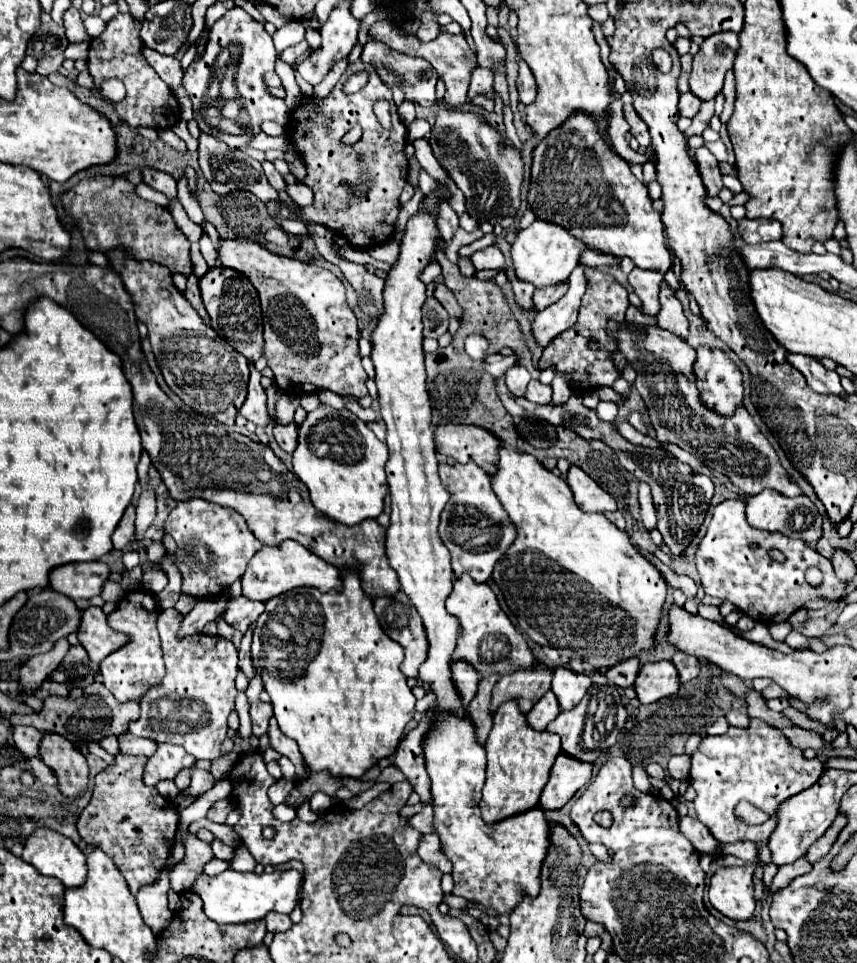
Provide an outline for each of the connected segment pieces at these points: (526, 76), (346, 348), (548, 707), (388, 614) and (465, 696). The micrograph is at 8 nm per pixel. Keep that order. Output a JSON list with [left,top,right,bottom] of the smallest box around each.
[[516,59,536,105],[218,239,368,397],[526,691,560,731],[374,591,428,677],[450,663,480,715]]

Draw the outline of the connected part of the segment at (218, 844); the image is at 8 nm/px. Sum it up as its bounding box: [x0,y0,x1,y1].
[212,839,234,863]

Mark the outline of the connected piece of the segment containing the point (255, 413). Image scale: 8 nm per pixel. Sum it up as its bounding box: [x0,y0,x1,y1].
[240,363,272,425]

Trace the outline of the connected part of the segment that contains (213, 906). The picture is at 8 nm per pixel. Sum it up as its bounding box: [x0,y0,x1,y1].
[192,869,302,923]

